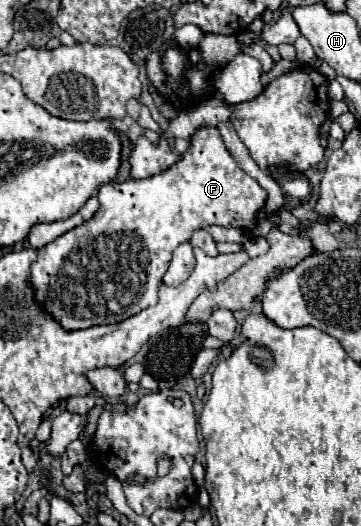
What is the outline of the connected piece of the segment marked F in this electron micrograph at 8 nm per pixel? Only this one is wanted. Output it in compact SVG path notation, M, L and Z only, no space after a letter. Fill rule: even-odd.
M201 126L195 130L195 134L191 136L189 140L189 148L185 154L181 154L181 158L167 170L163 170L161 174L155 174L151 178L143 178L143 180L125 180L125 182L109 182L109 184L103 184L99 188L99 210L97 214L87 220L85 224L69 230L67 234L59 236L57 240L53 240L51 244L47 244L45 248L37 250L37 262L31 266L31 284L35 284L35 296L39 296L39 302L47 308L47 312L55 312L55 316L59 316L59 322L63 324L63 328L71 328L71 330L79 330L79 328L89 328L89 326L95 326L95 324L113 324L113 322L121 322L129 316L135 316L139 314L143 308L149 308L149 306L155 306L157 304L157 288L163 280L163 274L167 272L169 264L171 264L171 256L173 256L173 250L191 240L191 234L195 230L207 230L209 226L217 224L217 226L225 226L225 228L239 228L239 230L247 230L249 238L255 238L253 230L257 228L257 218L255 214L265 206L267 202L267 192L257 184L257 180L253 180L251 176L247 176L239 164L235 162L235 158L229 154L229 150L225 148L223 144L223 138L219 136L219 130L213 128L213 126Z

